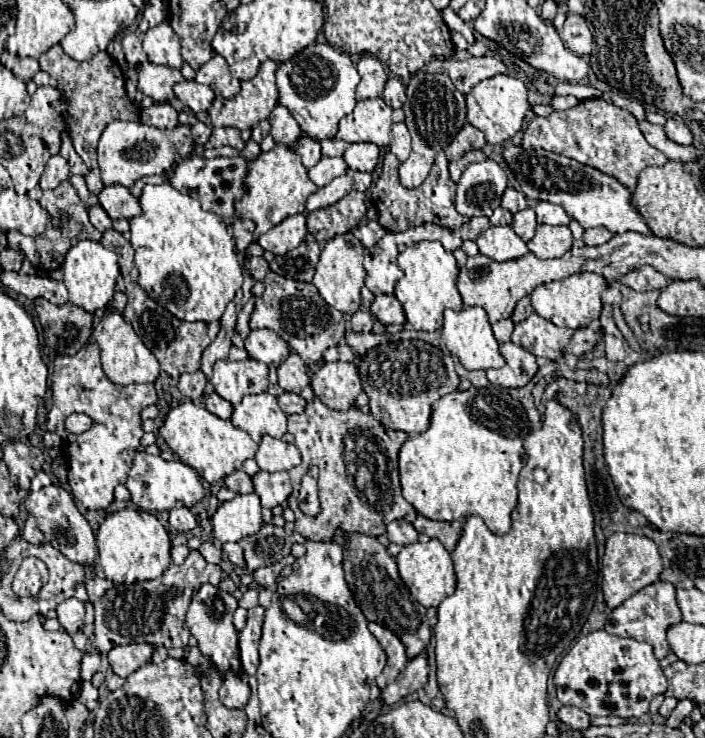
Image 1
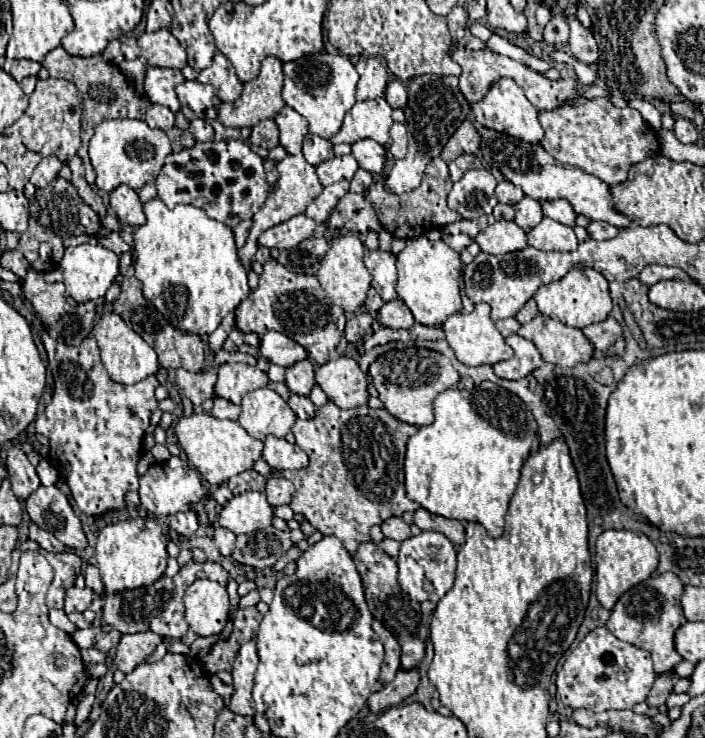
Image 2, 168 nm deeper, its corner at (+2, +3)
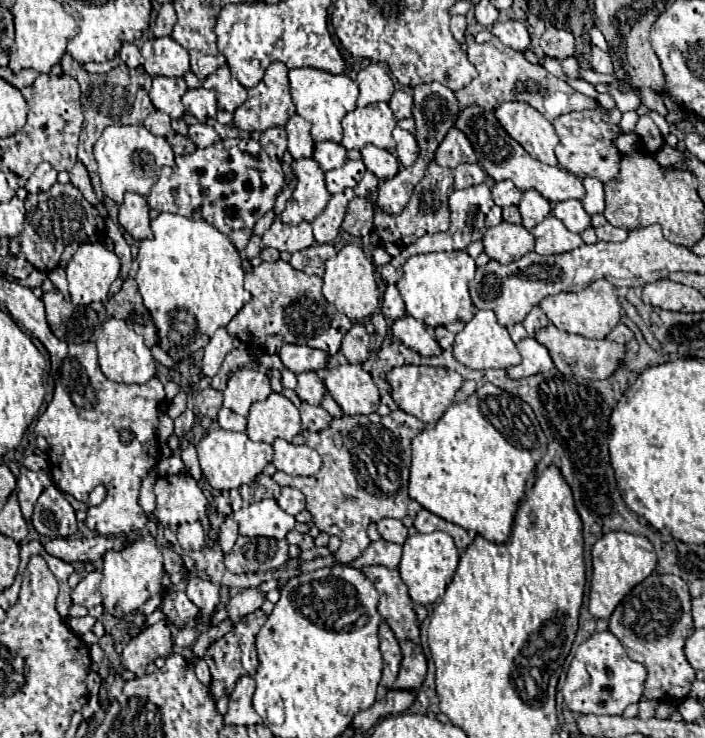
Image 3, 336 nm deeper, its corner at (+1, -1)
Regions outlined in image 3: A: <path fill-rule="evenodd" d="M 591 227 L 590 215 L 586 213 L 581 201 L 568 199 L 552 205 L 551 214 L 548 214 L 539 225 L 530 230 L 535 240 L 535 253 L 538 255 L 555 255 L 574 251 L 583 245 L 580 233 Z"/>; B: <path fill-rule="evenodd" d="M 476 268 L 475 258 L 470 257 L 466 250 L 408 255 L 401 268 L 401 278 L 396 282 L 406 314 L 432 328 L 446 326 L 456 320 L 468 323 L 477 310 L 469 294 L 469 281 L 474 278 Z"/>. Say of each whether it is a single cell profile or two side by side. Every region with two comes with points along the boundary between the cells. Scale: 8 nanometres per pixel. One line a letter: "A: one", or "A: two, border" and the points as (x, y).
A: two, border (550, 214), (553, 214), (569, 230), (578, 234)
B: one

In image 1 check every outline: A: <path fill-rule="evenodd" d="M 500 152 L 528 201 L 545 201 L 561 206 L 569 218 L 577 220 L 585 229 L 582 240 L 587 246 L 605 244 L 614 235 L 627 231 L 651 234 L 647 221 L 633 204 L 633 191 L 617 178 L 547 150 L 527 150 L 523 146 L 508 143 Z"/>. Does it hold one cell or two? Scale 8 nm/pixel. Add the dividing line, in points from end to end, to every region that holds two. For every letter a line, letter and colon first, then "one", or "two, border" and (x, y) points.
A: two, border (585, 230), (589, 227), (604, 226), (614, 234)

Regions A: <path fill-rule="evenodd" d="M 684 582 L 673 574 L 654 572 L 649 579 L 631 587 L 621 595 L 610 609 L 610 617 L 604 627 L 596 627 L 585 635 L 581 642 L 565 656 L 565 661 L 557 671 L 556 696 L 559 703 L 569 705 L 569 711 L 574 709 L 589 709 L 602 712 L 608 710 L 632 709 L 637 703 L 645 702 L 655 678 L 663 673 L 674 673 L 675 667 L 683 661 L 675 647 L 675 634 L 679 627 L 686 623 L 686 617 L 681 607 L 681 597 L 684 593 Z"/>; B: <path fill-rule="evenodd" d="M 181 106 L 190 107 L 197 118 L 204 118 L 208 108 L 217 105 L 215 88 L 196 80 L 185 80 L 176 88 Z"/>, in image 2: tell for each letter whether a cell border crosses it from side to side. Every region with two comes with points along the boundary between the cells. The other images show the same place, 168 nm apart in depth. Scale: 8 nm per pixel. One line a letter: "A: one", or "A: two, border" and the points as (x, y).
A: two, border (605, 626), (621, 640), (644, 648), (651, 656), (652, 669), (657, 676)
B: one

